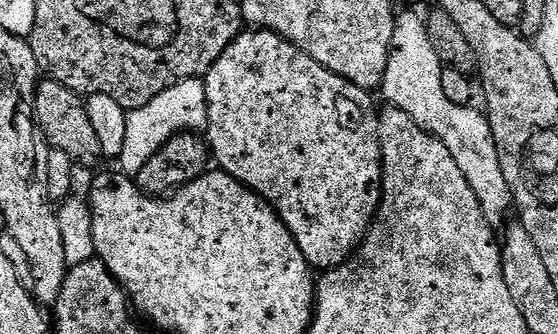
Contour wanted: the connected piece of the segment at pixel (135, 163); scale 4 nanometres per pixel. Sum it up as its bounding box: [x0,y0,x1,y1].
[117,79,207,174]

